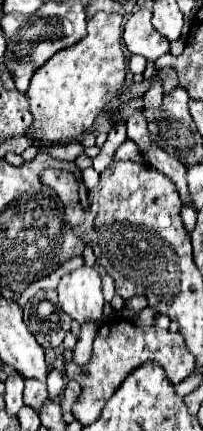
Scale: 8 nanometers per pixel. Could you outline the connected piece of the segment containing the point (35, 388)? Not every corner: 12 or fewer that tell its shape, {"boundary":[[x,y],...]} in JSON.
{"boundary":[[25,379],[25,405],[39,409],[47,401],[45,383]]}

